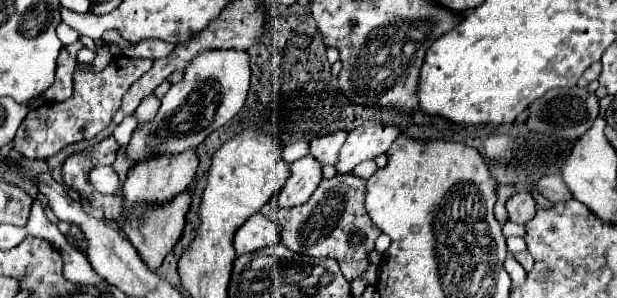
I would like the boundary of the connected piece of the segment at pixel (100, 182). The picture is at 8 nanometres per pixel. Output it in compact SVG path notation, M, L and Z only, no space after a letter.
M95 167L89 173L89 181L99 193L115 193L121 187L119 175L115 173L113 167Z

